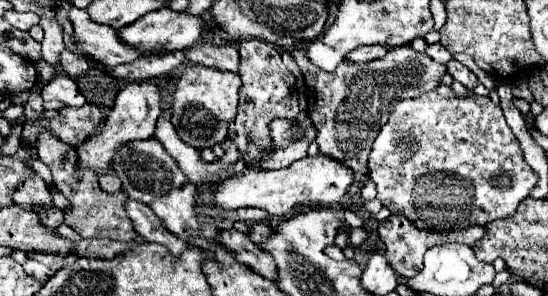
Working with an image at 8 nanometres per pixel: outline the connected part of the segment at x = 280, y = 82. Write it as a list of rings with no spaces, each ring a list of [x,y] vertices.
[[[256,38],[242,40],[242,42],[238,42],[238,52],[240,52],[242,90],[240,90],[238,114],[230,120],[228,134],[234,142],[234,146],[238,148],[242,160],[246,158],[250,144],[254,144],[260,150],[256,158],[268,158],[270,150],[272,150],[270,124],[276,118],[294,120],[298,116],[296,80],[290,74],[290,70],[284,66],[276,46],[270,46],[268,42],[262,42],[262,40],[256,40]]]

